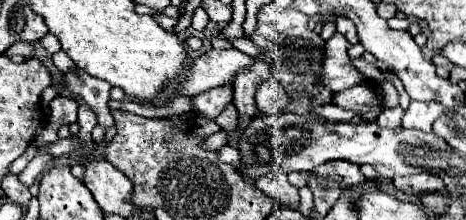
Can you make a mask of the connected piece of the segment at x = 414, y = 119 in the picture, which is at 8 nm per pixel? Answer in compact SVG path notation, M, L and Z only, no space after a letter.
M411 102L405 116L403 128L417 128L423 132L431 132L431 124L439 114L443 114L443 106L437 102Z

